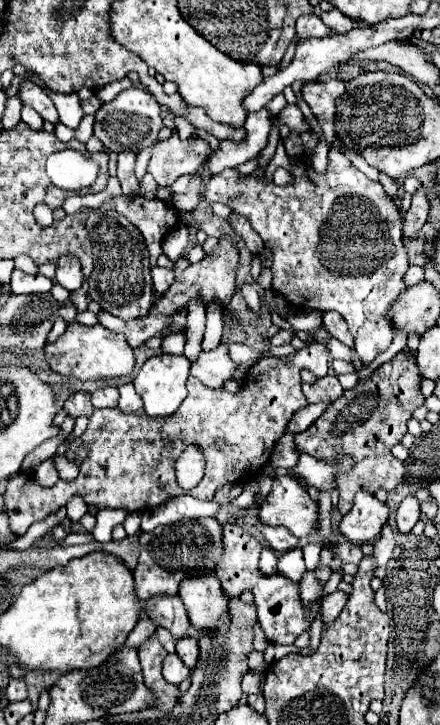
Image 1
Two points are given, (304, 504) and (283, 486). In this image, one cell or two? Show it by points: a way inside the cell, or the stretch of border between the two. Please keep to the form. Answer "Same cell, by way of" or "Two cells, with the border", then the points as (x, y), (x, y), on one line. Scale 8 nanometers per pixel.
Same cell, by way of (291, 487)

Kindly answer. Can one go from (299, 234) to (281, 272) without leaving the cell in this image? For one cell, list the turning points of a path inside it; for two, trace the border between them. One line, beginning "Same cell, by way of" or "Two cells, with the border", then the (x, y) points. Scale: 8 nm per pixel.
Same cell, by way of (290, 250), (279, 271)

